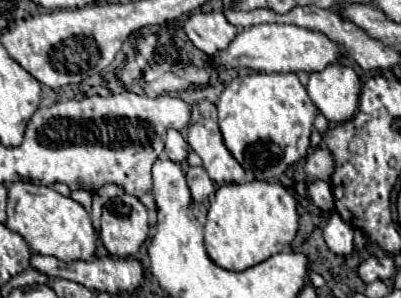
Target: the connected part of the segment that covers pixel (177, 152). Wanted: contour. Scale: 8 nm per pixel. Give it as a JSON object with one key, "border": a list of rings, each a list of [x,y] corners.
{"border":[[[169,129],[167,137],[165,137],[165,155],[171,161],[181,163],[181,161],[187,159],[187,153],[189,153],[189,145],[183,139],[183,135],[179,131],[175,131],[175,129]]]}

